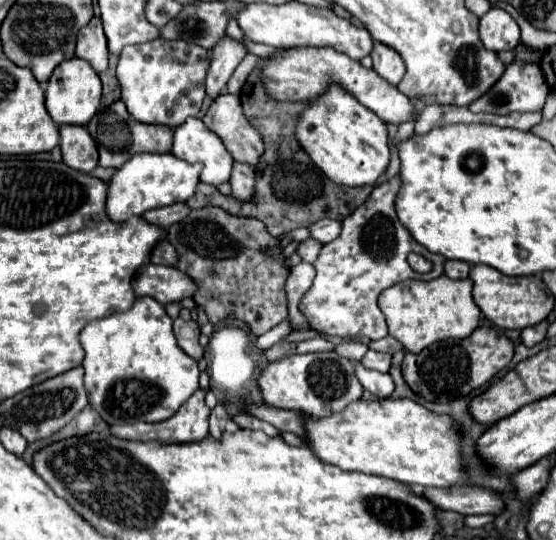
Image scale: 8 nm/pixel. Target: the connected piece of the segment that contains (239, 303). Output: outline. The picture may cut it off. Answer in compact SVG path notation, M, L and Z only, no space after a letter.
M203 207L189 213L187 221L175 223L167 229L167 241L175 245L179 253L179 269L187 273L193 281L197 281L199 291L195 293L195 303L205 309L209 321L219 325L227 319L243 321L253 335L267 333L273 325L279 325L287 317L287 293L285 281L289 277L289 269L285 261L279 259L283 247L279 239L271 237L263 225L263 221L255 217L237 217L227 213L221 207Z

